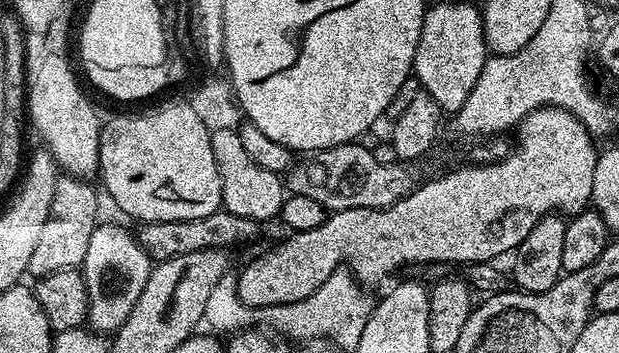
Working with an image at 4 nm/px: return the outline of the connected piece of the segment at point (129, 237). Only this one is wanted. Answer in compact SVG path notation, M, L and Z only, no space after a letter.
M122 225L94 226L92 239L88 239L88 251L84 255L80 272L88 291L88 311L86 321L95 333L113 334L128 319L144 283L152 268L152 259L144 252L141 243L133 232L129 233Z

